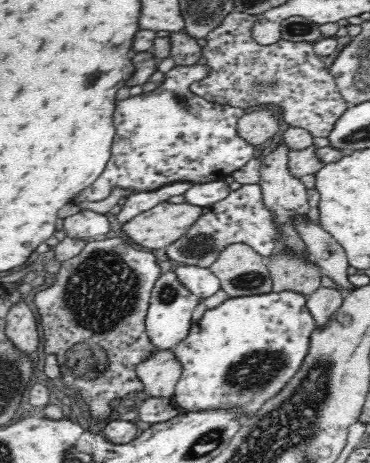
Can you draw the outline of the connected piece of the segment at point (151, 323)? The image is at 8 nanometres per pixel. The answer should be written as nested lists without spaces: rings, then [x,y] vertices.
[[[174,268],[159,276],[153,287],[146,314],[146,333],[155,351],[169,350],[182,342],[189,334],[192,325],[191,315],[197,304],[199,304],[199,298],[177,281]]]

